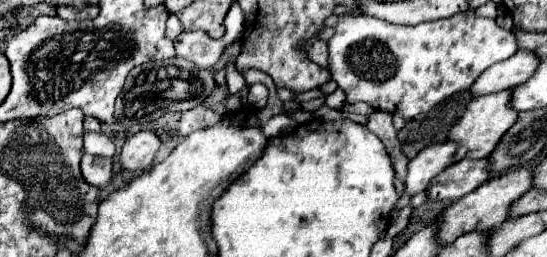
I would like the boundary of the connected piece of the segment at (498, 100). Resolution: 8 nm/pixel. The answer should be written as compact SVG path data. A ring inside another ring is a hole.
M502 90L498 94L474 98L468 104L464 116L448 132L448 140L458 144L458 152L454 156L454 162L462 160L464 156L466 158L486 158L496 148L502 134L516 122L516 118L518 118L518 112L510 108L510 90Z

